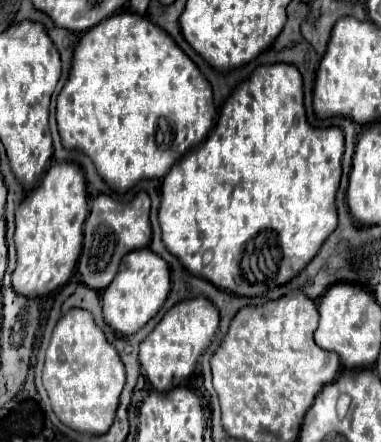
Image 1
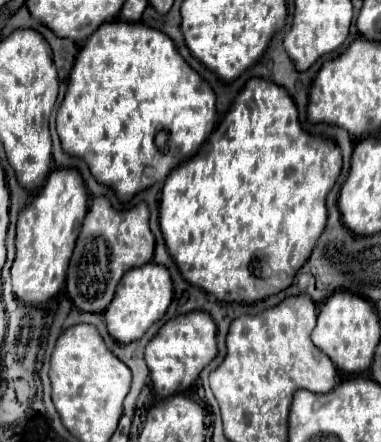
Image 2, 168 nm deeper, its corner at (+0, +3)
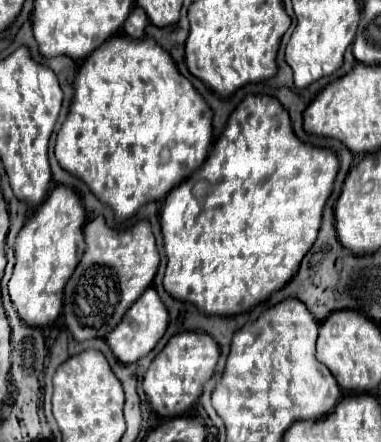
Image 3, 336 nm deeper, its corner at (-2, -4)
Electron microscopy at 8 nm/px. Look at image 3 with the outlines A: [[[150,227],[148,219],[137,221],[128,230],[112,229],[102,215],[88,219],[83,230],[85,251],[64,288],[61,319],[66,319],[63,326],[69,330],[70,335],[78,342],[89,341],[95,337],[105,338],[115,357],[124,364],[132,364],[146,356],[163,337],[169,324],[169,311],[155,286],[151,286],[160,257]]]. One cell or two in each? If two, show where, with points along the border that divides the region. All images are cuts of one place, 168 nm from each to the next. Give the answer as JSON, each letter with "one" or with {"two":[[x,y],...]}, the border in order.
{"A":{"two":[[150,286],[138,296],[123,317],[104,337]]}}

